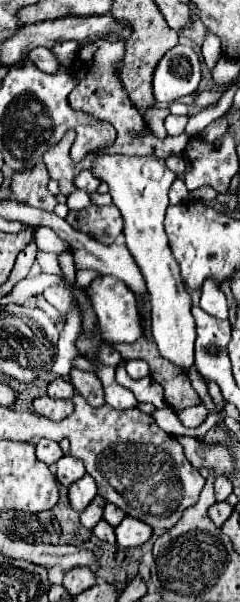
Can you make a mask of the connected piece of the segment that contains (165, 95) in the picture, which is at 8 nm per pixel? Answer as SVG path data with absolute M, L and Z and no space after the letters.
M176 44L162 56L152 76L156 102L174 102L180 96L194 94L200 84L200 62L196 52L186 44Z

